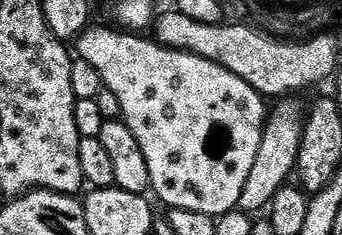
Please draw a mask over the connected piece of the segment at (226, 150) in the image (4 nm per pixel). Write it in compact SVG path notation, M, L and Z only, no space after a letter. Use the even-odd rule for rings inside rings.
M97 25L87 27L76 40L76 48L78 47L76 55L77 58L88 61L88 65L92 65L92 69L96 69L96 73L100 73L105 90L116 93L116 101L120 101L122 110L121 122L126 123L128 129L132 129L132 137L136 137L136 141L140 141L140 150L144 152L144 161L148 161L148 173L153 194L158 194L166 202L167 208L192 209L192 213L221 217L235 210L240 201L240 193L244 193L248 173L252 173L252 164L256 162L256 153L260 153L262 130L265 129L268 118L267 100L256 89L252 89L252 85L248 85L248 81L236 77L236 73L232 73L204 57L196 57L187 51L174 51L151 38L142 39L146 37L141 34L127 33L121 29L115 29L113 26L110 27L97 27Z

